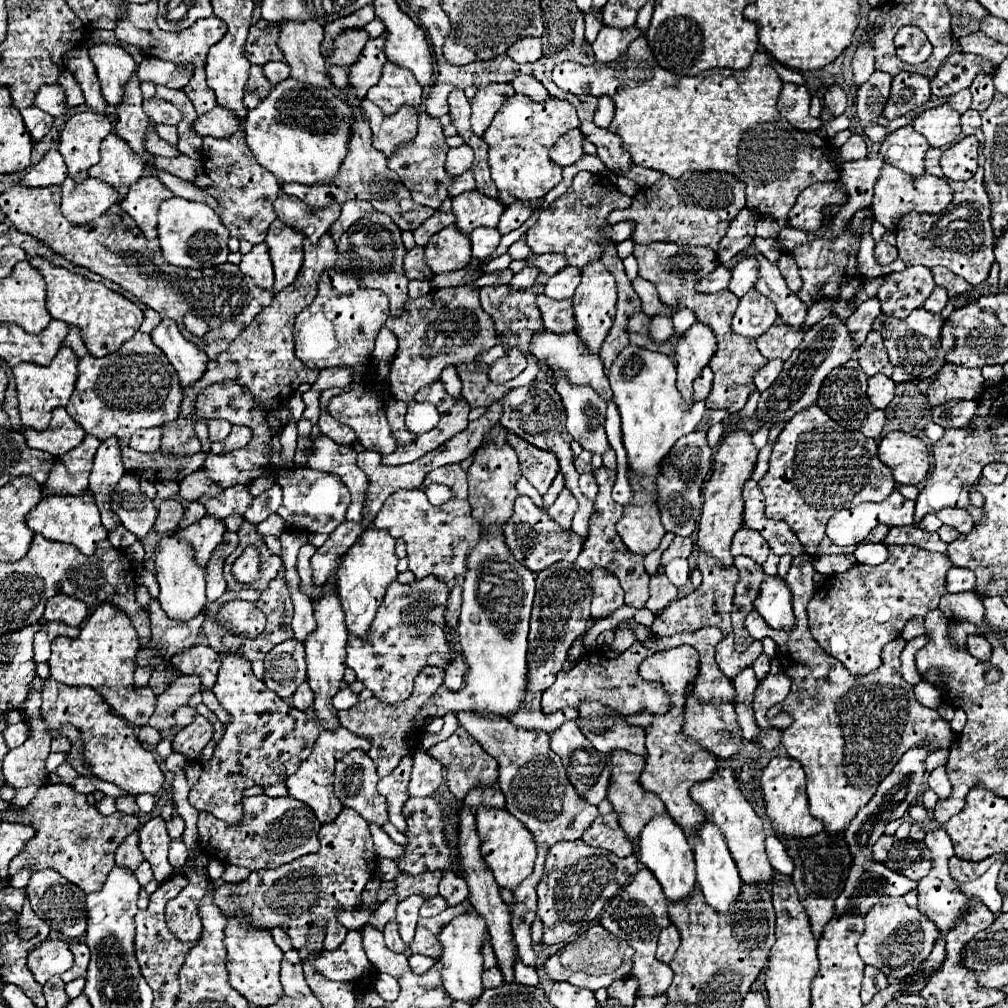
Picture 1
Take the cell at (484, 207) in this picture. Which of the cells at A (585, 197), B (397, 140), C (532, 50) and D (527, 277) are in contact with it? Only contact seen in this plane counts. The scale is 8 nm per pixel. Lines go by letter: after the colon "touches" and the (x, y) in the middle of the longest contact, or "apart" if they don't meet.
A: apart
B: apart
C: apart
D: apart

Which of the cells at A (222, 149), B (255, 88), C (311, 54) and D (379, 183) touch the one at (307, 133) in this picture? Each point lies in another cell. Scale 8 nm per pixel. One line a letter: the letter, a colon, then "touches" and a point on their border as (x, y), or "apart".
A: touches (257, 160)
B: touches (262, 99)
C: touches (311, 84)
D: touches (342, 161)

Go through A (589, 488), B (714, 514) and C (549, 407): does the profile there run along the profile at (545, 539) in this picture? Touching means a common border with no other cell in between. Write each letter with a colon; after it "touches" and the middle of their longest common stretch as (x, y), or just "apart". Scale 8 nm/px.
A: apart
B: apart
C: touches (577, 535)

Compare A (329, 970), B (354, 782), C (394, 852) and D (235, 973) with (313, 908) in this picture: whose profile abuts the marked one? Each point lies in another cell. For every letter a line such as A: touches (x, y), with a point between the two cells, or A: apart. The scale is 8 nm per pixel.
A: touches (337, 946)
B: touches (356, 812)
C: touches (372, 840)
D: touches (254, 927)

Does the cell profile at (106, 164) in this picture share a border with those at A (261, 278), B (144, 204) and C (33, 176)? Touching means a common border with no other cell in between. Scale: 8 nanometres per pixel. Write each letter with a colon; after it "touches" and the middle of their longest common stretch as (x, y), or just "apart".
A: apart
B: touches (129, 188)
C: apart

